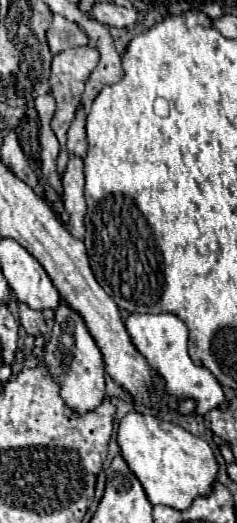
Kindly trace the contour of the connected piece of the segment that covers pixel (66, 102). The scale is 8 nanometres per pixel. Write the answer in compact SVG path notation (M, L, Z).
M86 46L86 48L70 48L70 50L64 50L60 54L56 54L52 58L52 72L50 72L50 96L56 100L56 110L54 110L54 116L50 120L50 128L52 132L56 134L58 142L60 142L60 156L58 156L58 172L64 172L66 168L66 162L68 162L68 150L66 150L66 132L74 120L74 114L76 114L76 108L80 104L80 98L82 98L82 90L84 90L84 84L90 76L90 72L96 68L98 64L98 52L96 48L92 46Z

